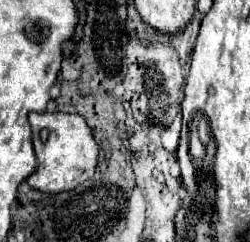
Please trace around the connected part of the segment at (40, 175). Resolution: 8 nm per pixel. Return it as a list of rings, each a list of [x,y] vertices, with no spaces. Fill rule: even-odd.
[[[32,112],[28,114],[28,122],[32,130],[36,132],[36,156],[38,156],[38,168],[34,174],[28,176],[28,184],[40,192],[66,192],[74,190],[78,184],[84,180],[92,178],[96,162],[98,162],[98,144],[92,138],[92,130],[86,124],[84,116],[80,114],[64,114],[64,112]],[[46,128],[48,130],[48,140],[42,142],[38,140],[38,132]]]

